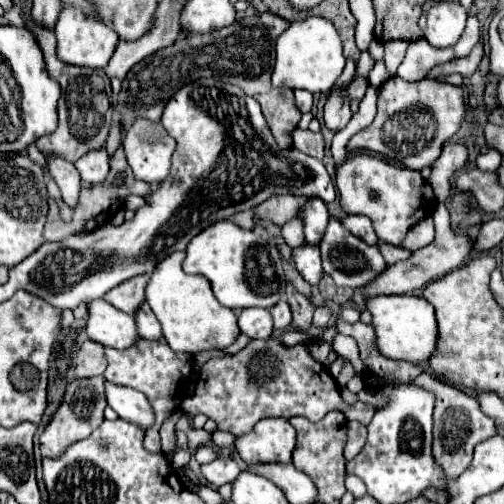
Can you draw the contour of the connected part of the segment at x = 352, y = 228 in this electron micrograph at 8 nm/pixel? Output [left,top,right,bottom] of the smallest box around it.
[342,215,378,243]

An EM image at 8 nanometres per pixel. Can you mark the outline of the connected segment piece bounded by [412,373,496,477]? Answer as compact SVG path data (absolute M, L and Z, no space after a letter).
M422 373L412 383L418 383L418 387L426 387L428 391L434 391L434 395L436 395L432 453L434 453L434 459L444 467L444 473L448 477L458 477L470 465L474 447L478 443L490 439L490 435L496 435L496 425L490 417L486 417L480 411L480 403L472 395L468 395L466 391L460 391L452 385L446 385L428 373Z

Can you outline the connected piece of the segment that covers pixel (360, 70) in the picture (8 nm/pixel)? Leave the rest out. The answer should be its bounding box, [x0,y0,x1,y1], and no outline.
[356,51,374,77]

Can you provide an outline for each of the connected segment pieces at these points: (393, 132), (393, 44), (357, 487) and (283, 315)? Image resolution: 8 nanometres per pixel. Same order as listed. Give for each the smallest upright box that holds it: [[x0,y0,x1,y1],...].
[[348,77,466,169],[384,41,408,75],[346,473,366,497],[270,301,292,331]]

